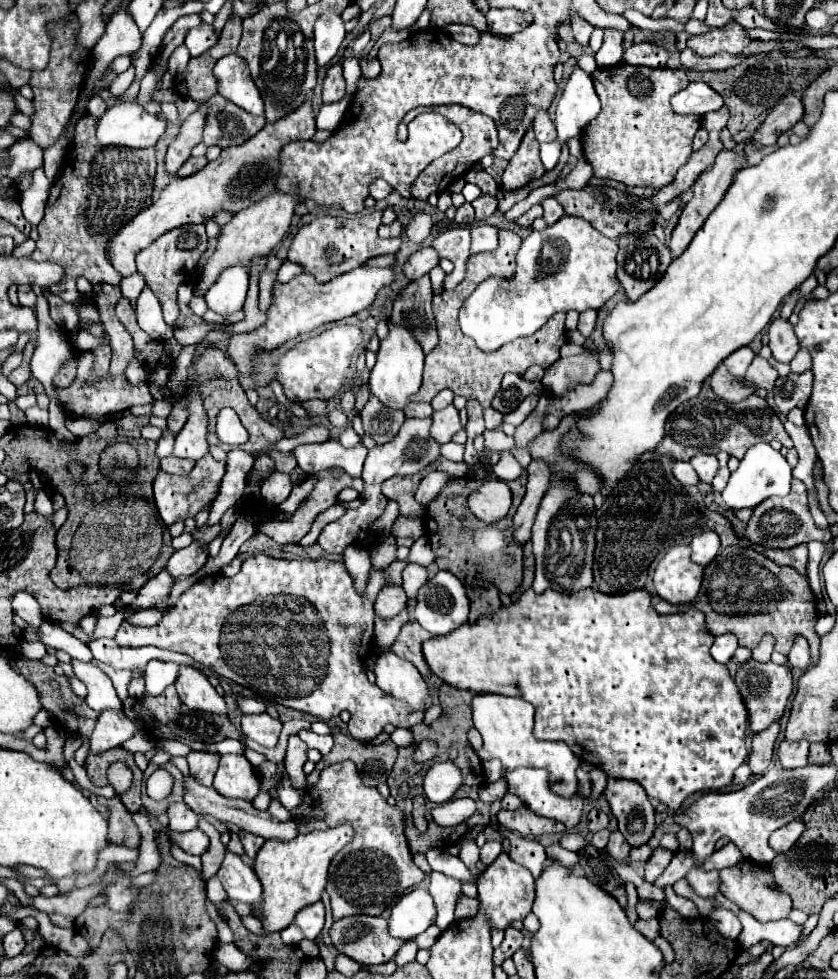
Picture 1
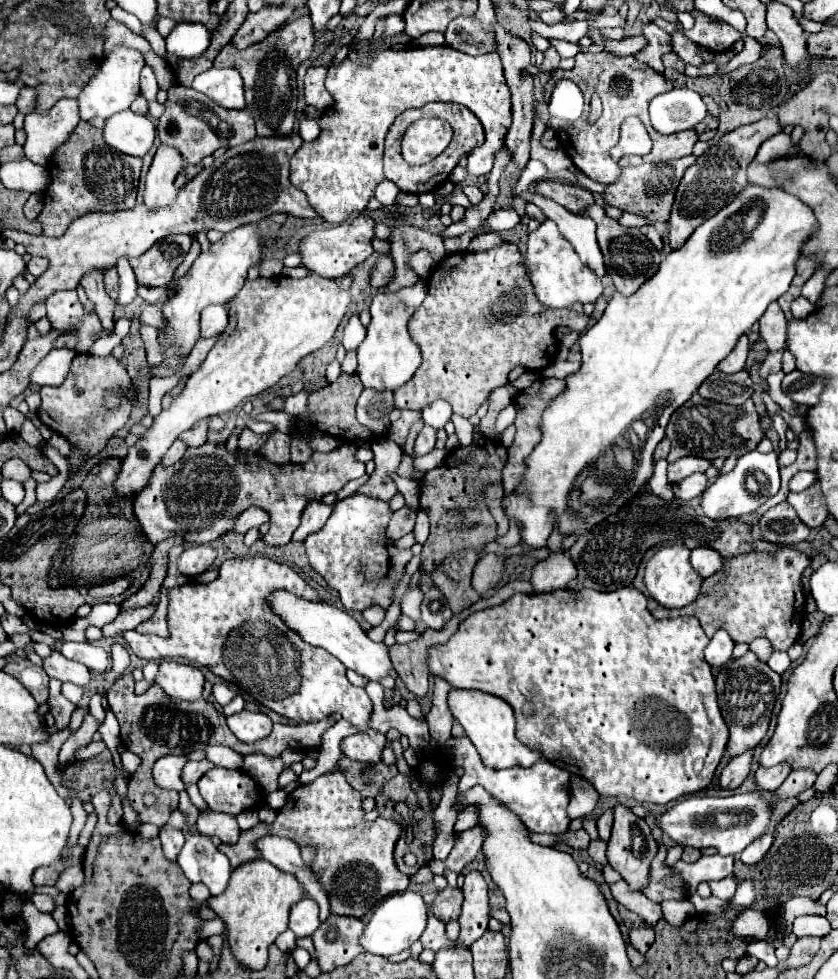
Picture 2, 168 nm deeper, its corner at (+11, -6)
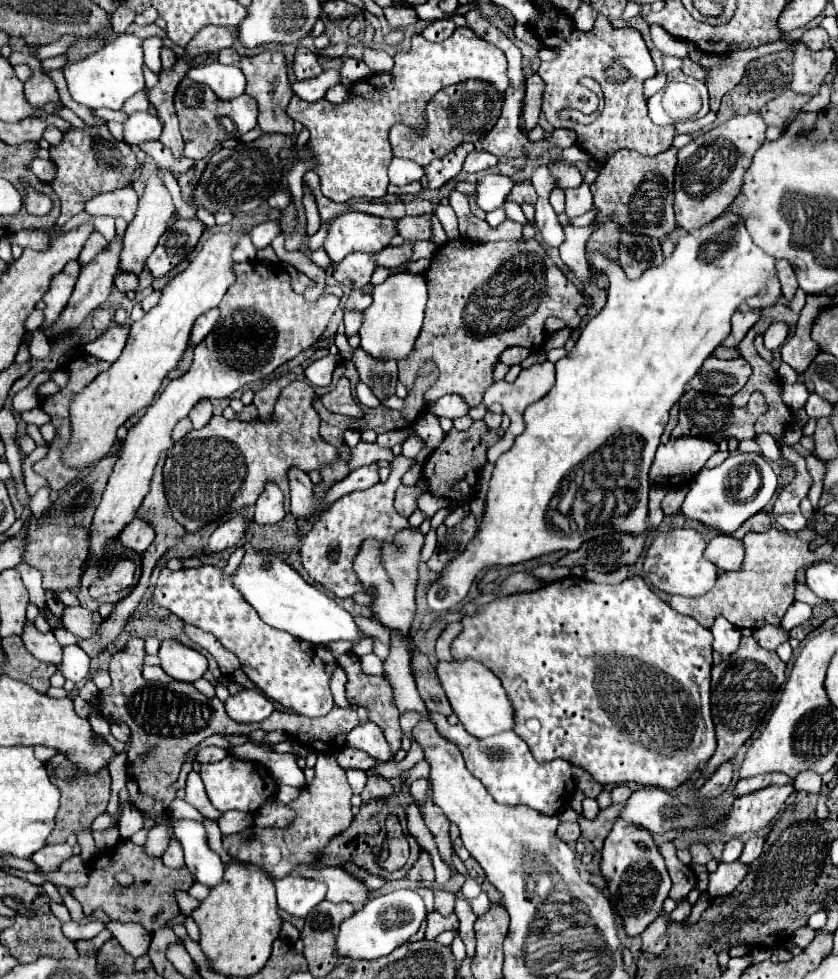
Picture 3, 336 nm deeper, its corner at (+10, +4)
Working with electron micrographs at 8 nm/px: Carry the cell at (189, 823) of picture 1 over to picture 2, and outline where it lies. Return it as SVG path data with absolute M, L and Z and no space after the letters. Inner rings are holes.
M162 826L160 828L160 840L162 840L162 850L166 854L168 860L176 860L180 848L184 846L184 832L182 830L174 830L170 826Z

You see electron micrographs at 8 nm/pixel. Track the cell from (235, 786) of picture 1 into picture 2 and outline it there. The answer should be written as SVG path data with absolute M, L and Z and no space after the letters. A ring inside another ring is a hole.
M214 766L200 778L198 788L212 810L232 816L258 806L262 800L260 786L244 770Z

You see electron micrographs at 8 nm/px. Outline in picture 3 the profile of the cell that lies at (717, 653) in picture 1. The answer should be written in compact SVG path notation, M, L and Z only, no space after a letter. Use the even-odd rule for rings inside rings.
M723 616L715 618L715 624L711 626L713 632L713 650L719 652L721 656L731 656L741 640L741 630L735 628L733 624L729 624Z

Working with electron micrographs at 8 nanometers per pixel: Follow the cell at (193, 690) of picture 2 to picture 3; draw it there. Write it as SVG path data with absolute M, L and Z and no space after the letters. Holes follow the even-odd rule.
M163 640L159 648L161 668L179 682L195 682L207 672L207 658L177 640Z

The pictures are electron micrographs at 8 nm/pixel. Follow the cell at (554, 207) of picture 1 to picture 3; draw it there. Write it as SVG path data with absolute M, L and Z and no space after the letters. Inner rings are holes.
M517 182L511 192L507 194L507 200L513 200L517 204L535 204L535 188L531 182Z

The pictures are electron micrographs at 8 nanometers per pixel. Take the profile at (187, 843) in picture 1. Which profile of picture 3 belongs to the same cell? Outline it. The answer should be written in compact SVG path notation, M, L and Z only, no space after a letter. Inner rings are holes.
M173 820L173 836L185 852L185 866L205 886L217 886L223 880L225 864L207 844L207 832L201 822Z

